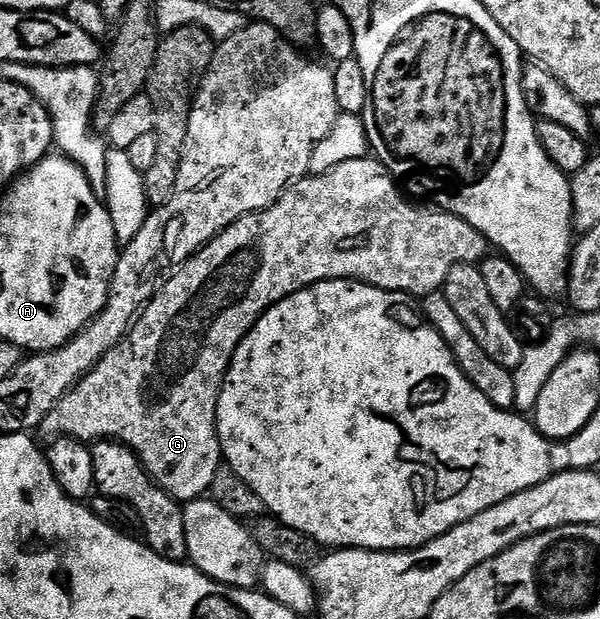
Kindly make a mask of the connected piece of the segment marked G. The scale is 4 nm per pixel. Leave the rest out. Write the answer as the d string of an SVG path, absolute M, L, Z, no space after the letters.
M367 158L365 160L353 160L352 162L340 162L340 166L336 166L332 170L328 170L323 176L312 176L307 175L305 178L291 183L290 187L286 189L285 192L282 193L282 196L279 200L276 201L275 204L272 206L268 206L262 212L253 212L252 214L248 214L247 216L241 216L236 222L232 222L225 228L224 231L219 232L217 236L214 237L213 240L210 240L205 246L201 248L195 256L191 256L189 260L186 261L185 264L181 265L169 277L171 278L170 281L167 279L165 283L161 285L155 291L154 296L150 300L150 303L146 305L145 308L142 309L139 317L134 322L133 328L130 329L129 334L125 336L122 340L122 343L116 345L112 351L107 354L103 360L100 361L97 366L94 367L93 370L82 380L78 382L78 385L71 390L66 397L64 397L57 406L54 407L53 410L44 418L44 422L42 423L42 427L40 429L41 435L46 435L46 438L54 438L57 436L71 436L74 440L81 440L83 442L96 442L100 439L103 440L116 440L119 444L126 445L127 448L130 448L138 455L138 459L142 461L143 468L146 469L146 472L150 476L151 480L154 481L158 487L163 488L169 496L173 496L175 500L179 502L189 502L191 500L196 500L202 497L205 497L207 493L210 491L210 487L212 486L212 478L216 478L216 474L218 473L218 469L223 467L224 461L222 459L222 447L220 446L220 442L218 441L218 428L215 426L216 422L216 410L218 409L218 391L222 388L222 379L226 376L226 371L228 370L228 366L230 365L230 360L234 356L234 352L238 348L238 344L243 338L245 338L249 332L254 328L254 324L258 319L260 319L266 311L268 311L273 304L278 304L285 298L286 296L291 296L292 294L296 294L300 290L304 290L308 286L312 286L313 284L318 284L321 280L359 280L360 282L364 282L365 284L371 284L372 286L376 286L377 288L383 288L384 290L388 290L389 292L407 292L412 298L421 298L426 296L429 292L437 292L439 289L445 285L446 279L448 278L448 274L452 269L454 269L457 264L473 264L477 265L479 262L485 260L488 256L488 242L478 231L470 225L468 222L464 222L460 219L459 216L453 216L451 212L443 212L441 210L435 210L433 207L426 206L418 206L420 208L414 209L409 199L400 191L399 185L396 183L394 177L390 175L390 171L383 166L383 164L378 161L376 158Z

